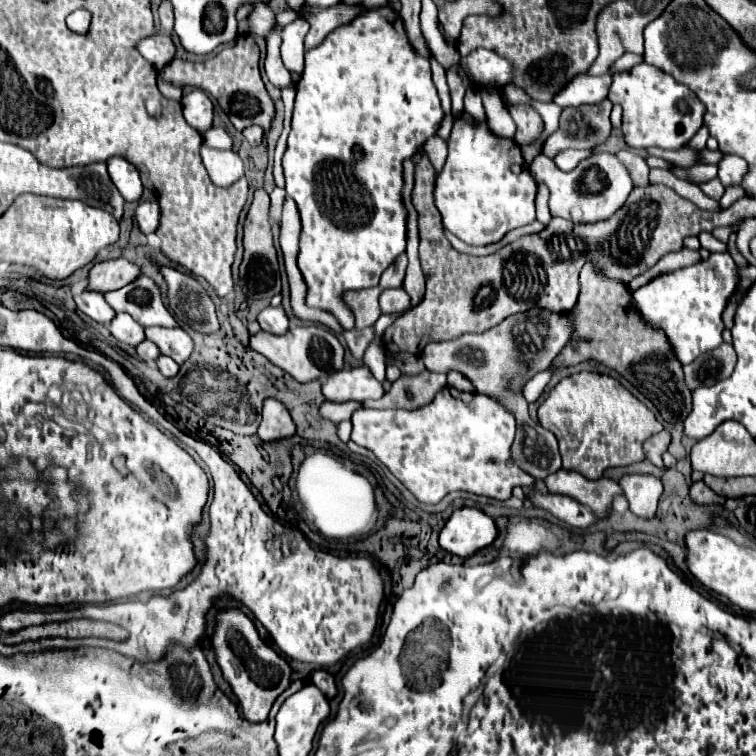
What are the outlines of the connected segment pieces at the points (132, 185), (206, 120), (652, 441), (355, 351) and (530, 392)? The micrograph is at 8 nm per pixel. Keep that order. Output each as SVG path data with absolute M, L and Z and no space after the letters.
M114 157L108 161L108 173L116 189L126 201L138 201L142 195L142 183L138 177L138 171L132 163L128 163L122 157Z
M194 89L194 91L186 93L182 97L182 107L184 107L184 119L196 131L204 133L206 129L211 128L214 107L212 107L212 101L208 99L208 95L202 89Z
M652 436L643 444L645 457L650 460L655 466L664 469L662 454L667 451L669 444L666 442L666 436Z
M368 327L368 329L352 329L352 331L344 331L342 333L350 353L356 357L356 355L362 355L364 349L368 347L368 341L372 341L374 337L374 329Z
M541 371L534 375L522 388L522 394L530 404L535 402L542 394L553 373Z

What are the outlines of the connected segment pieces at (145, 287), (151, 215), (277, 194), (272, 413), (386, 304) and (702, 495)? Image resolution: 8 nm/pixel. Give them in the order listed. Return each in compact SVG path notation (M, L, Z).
M140 275L122 289L104 293L104 297L116 313L132 315L132 319L136 319L142 327L178 327L176 319L162 301L160 287L146 275Z
M148 201L148 203L138 203L138 209L134 213L134 219L138 223L138 229L142 233L154 233L158 227L158 217L160 217L160 209L156 201Z
M274 189L270 193L270 213L272 213L272 219L276 217L278 219L278 213L282 211L282 203L284 203L284 189Z
M266 399L264 409L262 409L262 423L260 423L256 435L262 441L280 441L280 439L296 435L294 421L292 421L288 409L280 401Z
M402 288L386 289L380 295L382 313L402 313L410 306L410 298Z
M698 481L698 483L692 483L690 487L690 499L696 503L696 505L722 505L724 503L724 497L716 495L712 489L708 489L704 485L704 481Z

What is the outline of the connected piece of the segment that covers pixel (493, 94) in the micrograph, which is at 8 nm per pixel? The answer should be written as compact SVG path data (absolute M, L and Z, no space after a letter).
M494 87L482 89L482 101L484 101L486 117L488 117L488 127L494 131L494 135L504 137L504 139L514 139L516 125L512 117L508 115L508 111L502 107L504 103L500 101L498 91Z

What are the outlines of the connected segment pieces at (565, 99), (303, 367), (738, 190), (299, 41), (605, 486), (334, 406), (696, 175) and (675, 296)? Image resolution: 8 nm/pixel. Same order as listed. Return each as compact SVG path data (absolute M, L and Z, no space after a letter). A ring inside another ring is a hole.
M578 75L574 77L556 97L554 103L560 107L580 107L582 103L600 103L606 99L612 83L612 75Z
M306 325L306 327L290 327L284 335L272 335L258 331L250 337L250 347L264 355L270 363L284 369L296 381L322 381L328 375L340 371L344 367L344 347L338 337L324 327Z
M730 186L725 189L725 192L720 199L720 207L722 210L727 209L730 207L735 201L745 195L745 191L742 189L741 186Z
M296 19L282 29L281 59L290 73L304 69L304 37L310 25L304 19Z
M556 471L554 475L548 475L544 479L548 493L568 495L576 499L582 505L588 505L588 509L598 517L604 519L608 511L612 509L612 501L616 495L620 495L620 485L612 479L598 479L588 481L584 475L576 471Z
M324 401L320 405L320 417L332 421L332 423L340 423L352 417L352 413L360 407L360 403L352 403L352 401L344 401L344 403L332 403L332 401Z
M692 165L692 167L674 167L672 171L674 175L678 177L684 177L684 179L690 179L694 183L706 183L710 179L716 177L716 165Z
M712 253L706 261L700 261L692 267L658 275L656 279L640 287L634 293L634 299L644 323L648 327L664 331L672 347L672 355L676 355L676 359L686 365L692 363L700 353L716 349L722 343L722 311L728 297L736 289L736 283L738 273L730 253ZM678 345L682 345L684 349L678 349Z

